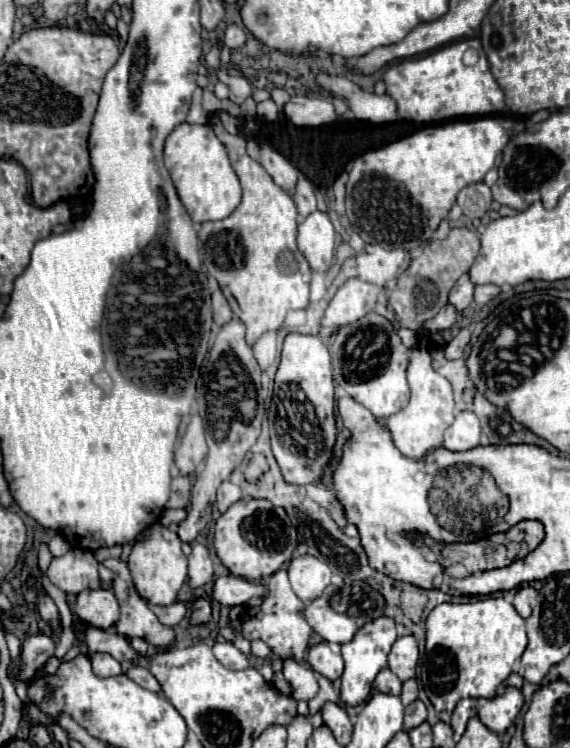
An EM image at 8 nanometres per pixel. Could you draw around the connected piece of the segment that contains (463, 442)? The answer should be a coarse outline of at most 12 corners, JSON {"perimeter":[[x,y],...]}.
{"perimeter":[[460,411],[444,433],[444,447],[468,451],[480,445],[480,421]]}

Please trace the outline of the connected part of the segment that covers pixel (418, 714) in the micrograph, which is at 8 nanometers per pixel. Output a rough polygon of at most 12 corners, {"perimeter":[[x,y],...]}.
{"perimeter":[[416,699],[406,707],[404,731],[426,721],[426,705]]}

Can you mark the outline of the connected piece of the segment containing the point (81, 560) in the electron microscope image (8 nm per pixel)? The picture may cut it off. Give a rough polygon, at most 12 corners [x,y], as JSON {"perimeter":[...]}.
{"perimeter":[[86,549],[54,557],[50,581],[66,593],[98,589],[98,561]]}

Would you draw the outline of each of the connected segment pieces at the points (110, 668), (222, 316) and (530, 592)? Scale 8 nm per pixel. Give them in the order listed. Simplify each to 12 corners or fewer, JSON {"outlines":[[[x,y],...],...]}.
{"outlines":[[[94,653],[92,667],[98,677],[122,673],[120,663],[108,653]],[[220,289],[212,293],[214,323],[222,327],[232,319],[232,309]],[[522,585],[514,595],[516,611],[526,619],[538,593]]]}

